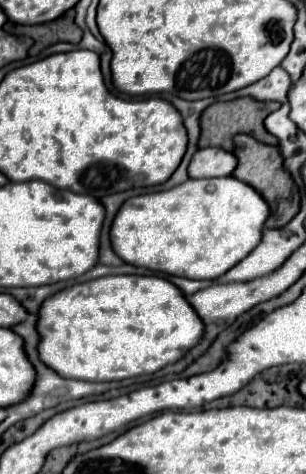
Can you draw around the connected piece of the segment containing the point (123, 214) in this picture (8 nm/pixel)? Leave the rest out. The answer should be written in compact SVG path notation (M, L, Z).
M236 177L188 179L186 183L168 191L146 193L128 199L114 217L110 239L116 255L130 265L164 271L170 275L186 275L188 279L216 279L230 271L238 259L244 259L248 251L258 247L268 215L270 207L260 197L260 193Z

